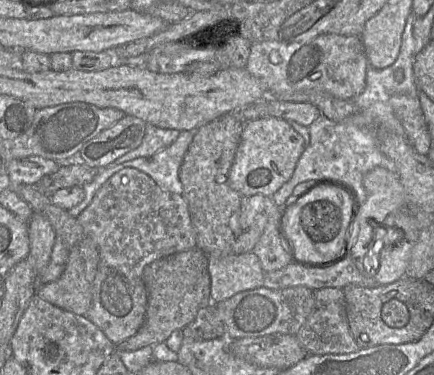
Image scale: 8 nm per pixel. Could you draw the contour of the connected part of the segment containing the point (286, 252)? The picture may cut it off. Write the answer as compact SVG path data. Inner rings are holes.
M285 205L272 213L252 251L258 256L265 272L279 270L294 260L292 249L286 243L280 230L281 214L284 207Z

